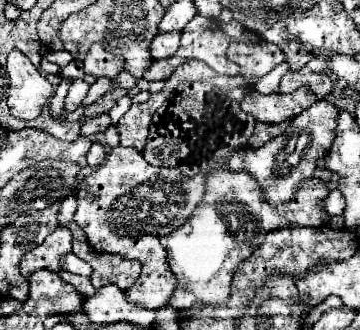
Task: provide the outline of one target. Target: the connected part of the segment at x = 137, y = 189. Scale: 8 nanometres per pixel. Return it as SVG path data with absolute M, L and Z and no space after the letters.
M115 147L105 163L101 163L91 175L85 177L83 189L75 193L77 197L77 211L75 211L75 223L85 231L85 237L89 245L97 253L115 253L129 259L143 261L143 275L139 281L127 291L129 301L141 303L147 309L159 309L163 303L169 301L169 297L175 291L175 277L169 271L167 263L167 251L159 243L163 235L169 231L181 227L195 211L195 207L203 201L205 195L205 183L207 173L197 173L193 177L185 177L179 169L171 167L153 167L149 165L143 155L131 147Z

